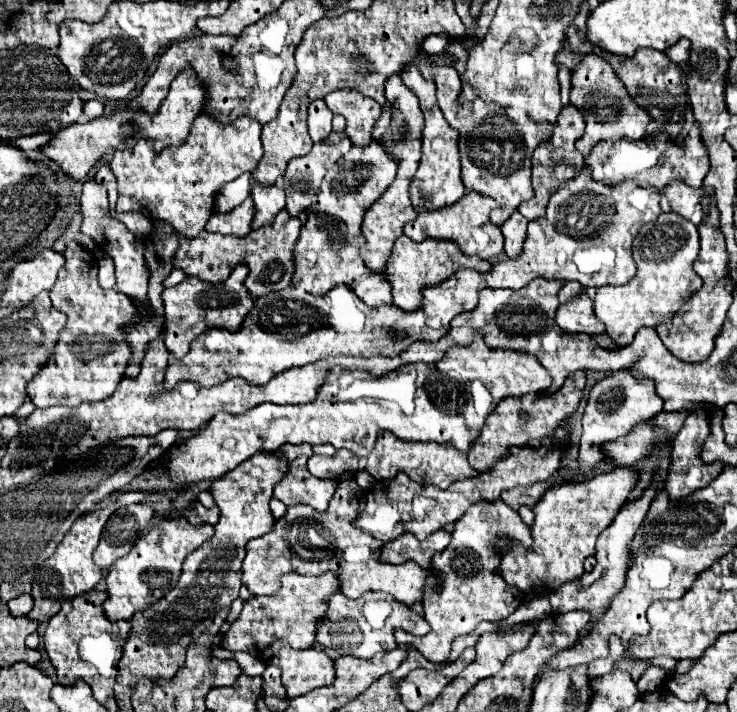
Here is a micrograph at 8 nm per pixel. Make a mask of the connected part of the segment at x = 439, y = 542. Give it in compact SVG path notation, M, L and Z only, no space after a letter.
M437 530L427 540L417 540L411 532L403 532L399 538L383 544L381 560L389 564L403 564L407 560L417 562L421 568L431 568L431 560L437 552L447 548L451 542L451 532Z

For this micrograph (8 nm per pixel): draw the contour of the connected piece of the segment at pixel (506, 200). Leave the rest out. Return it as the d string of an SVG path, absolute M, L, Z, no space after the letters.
M419 60L419 70L425 78L435 82L439 108L445 112L447 122L459 130L459 152L461 152L461 178L469 192L489 196L497 200L495 212L491 212L491 222L501 226L521 202L533 196L531 188L531 156L537 144L549 140L553 124L541 120L535 122L525 112L517 108L501 108L493 102L461 102L459 94L462 84L459 74L451 66L439 66Z

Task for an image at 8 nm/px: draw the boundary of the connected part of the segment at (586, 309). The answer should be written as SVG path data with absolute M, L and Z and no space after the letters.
M583 290L583 294L577 294L563 306L559 306L557 324L561 324L565 332L585 332L585 334L605 332L603 324L597 322L597 316L593 314L593 300L587 294L587 290Z

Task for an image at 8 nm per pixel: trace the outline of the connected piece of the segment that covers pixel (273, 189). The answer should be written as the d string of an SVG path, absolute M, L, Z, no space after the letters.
M251 182L251 200L255 204L255 216L251 222L251 230L259 230L263 226L273 224L277 212L285 208L285 190L277 184L261 184Z

